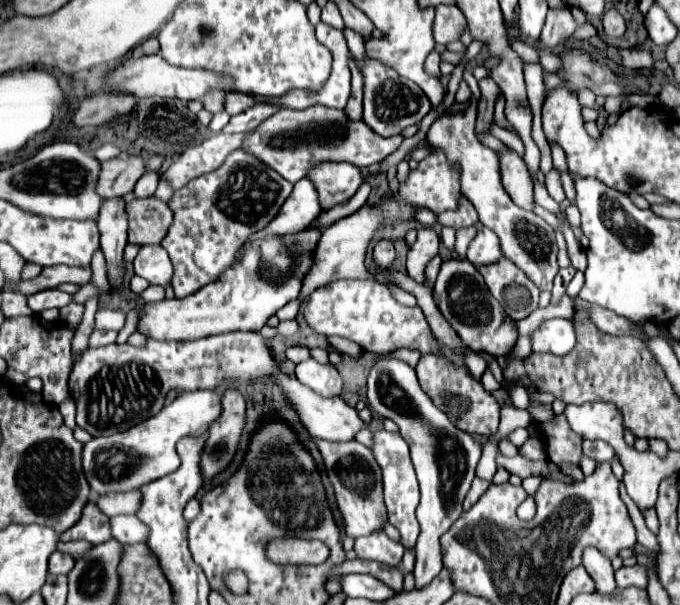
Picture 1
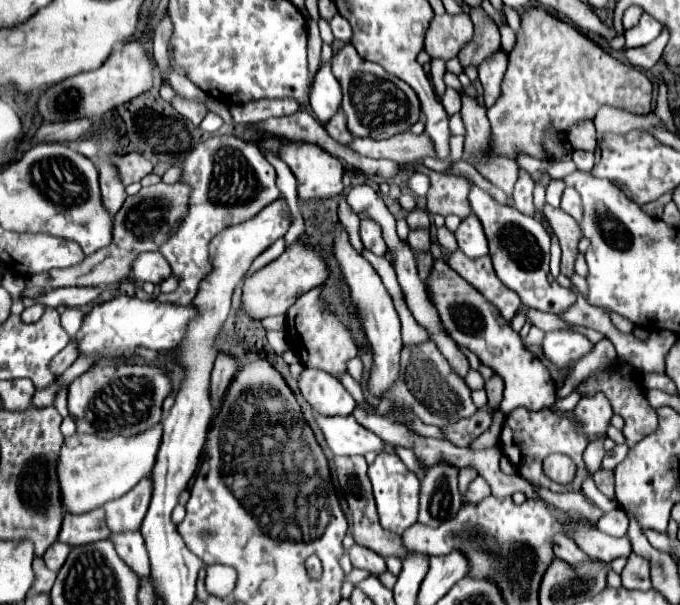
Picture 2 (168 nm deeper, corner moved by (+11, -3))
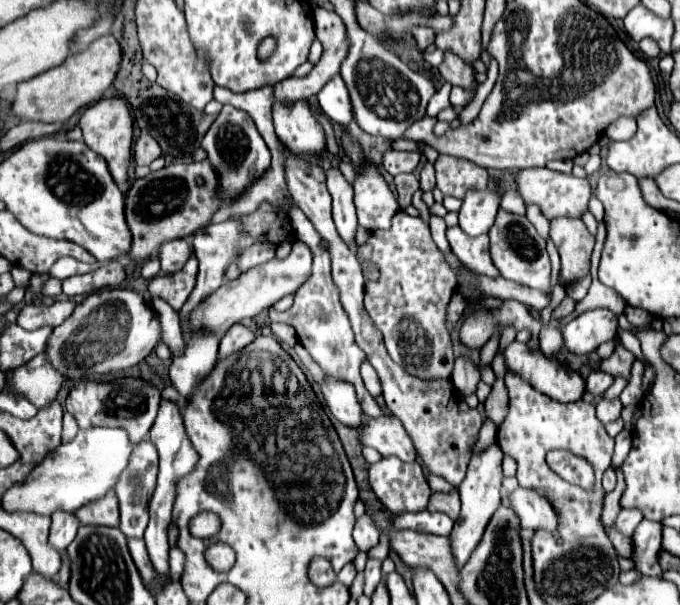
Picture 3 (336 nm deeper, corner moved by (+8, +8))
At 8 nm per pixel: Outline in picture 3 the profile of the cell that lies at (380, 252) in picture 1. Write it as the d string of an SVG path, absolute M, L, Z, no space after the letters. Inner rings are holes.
M370 161L366 163L368 167L356 173L354 181L354 205L358 211L358 223L368 231L390 229L392 217L398 213L400 205L380 171Z

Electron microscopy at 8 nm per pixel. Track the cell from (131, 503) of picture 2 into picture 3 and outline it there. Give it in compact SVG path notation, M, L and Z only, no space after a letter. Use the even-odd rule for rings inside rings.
M140 441L132 453L132 459L126 471L120 475L116 483L116 495L120 501L120 529L126 537L142 537L148 525L148 501L152 499L152 489L156 487L158 475L158 453L150 441Z

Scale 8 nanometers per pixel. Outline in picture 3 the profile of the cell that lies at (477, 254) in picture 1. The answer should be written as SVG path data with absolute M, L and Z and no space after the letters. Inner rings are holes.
M492 189L468 191L460 209L460 229L470 237L488 233L494 225L500 205L500 193Z

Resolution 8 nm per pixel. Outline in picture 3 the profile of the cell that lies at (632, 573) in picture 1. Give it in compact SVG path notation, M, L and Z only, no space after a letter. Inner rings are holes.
M642 519L642 523L636 527L632 535L634 567L642 575L652 575L652 577L662 575L662 569L658 565L660 539L662 539L662 523Z

